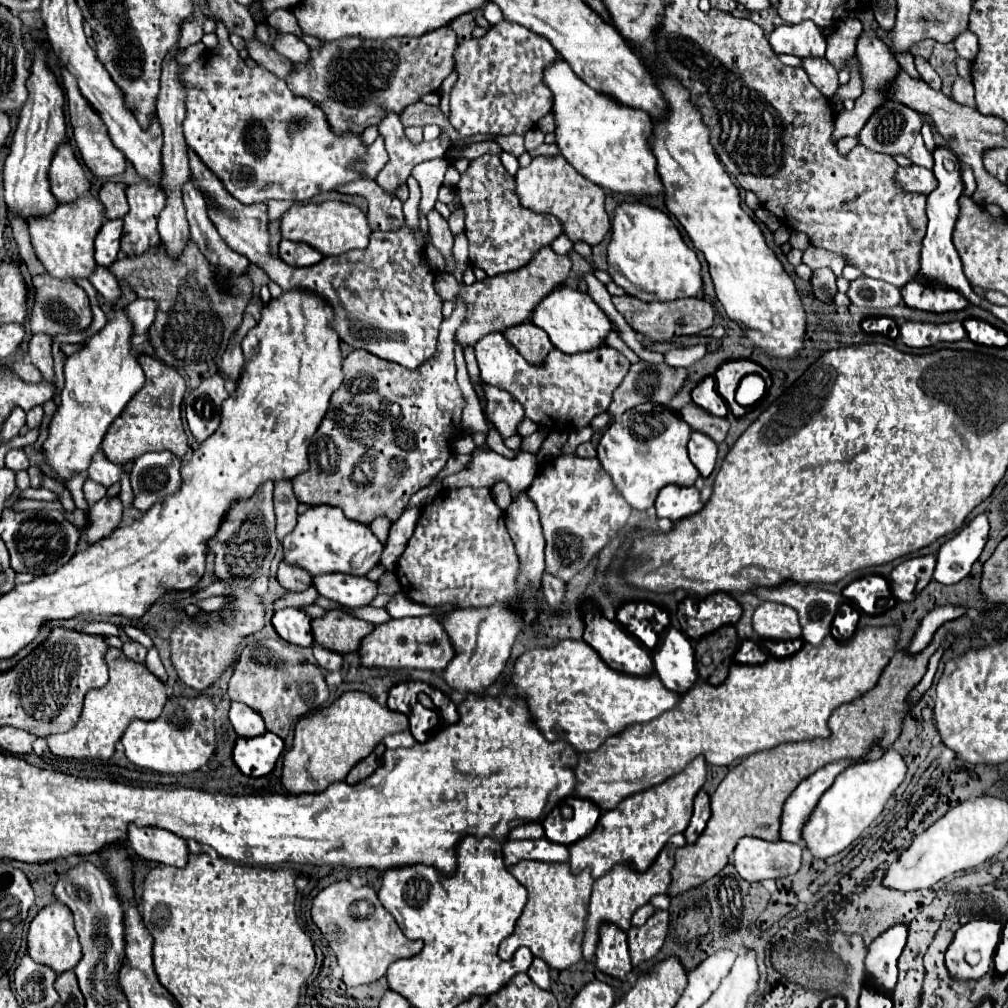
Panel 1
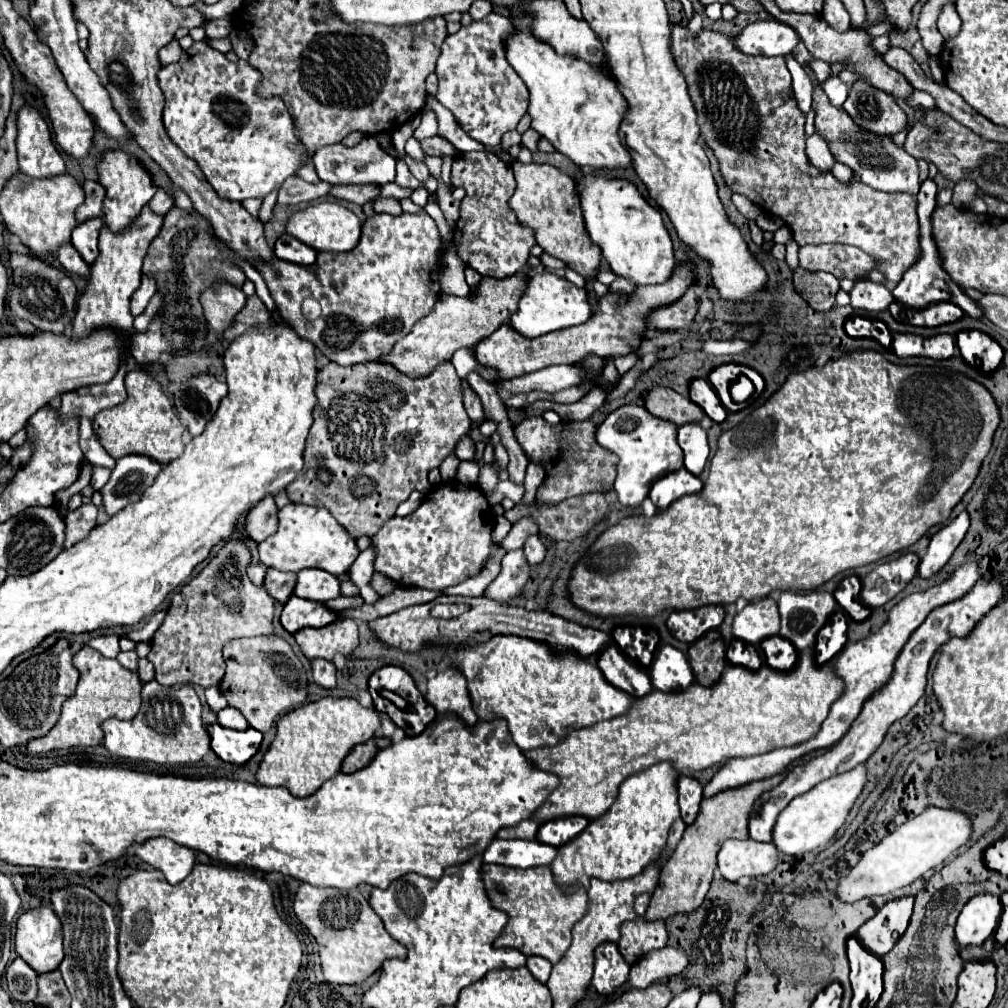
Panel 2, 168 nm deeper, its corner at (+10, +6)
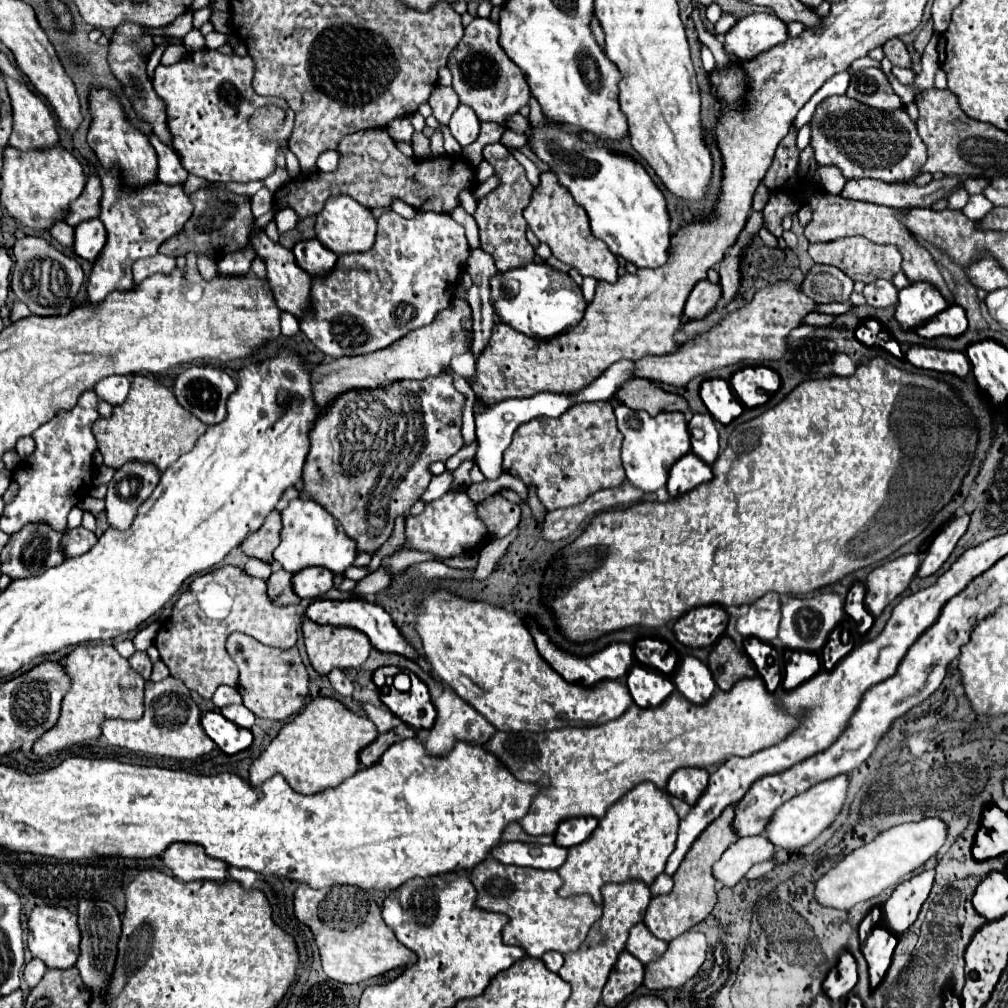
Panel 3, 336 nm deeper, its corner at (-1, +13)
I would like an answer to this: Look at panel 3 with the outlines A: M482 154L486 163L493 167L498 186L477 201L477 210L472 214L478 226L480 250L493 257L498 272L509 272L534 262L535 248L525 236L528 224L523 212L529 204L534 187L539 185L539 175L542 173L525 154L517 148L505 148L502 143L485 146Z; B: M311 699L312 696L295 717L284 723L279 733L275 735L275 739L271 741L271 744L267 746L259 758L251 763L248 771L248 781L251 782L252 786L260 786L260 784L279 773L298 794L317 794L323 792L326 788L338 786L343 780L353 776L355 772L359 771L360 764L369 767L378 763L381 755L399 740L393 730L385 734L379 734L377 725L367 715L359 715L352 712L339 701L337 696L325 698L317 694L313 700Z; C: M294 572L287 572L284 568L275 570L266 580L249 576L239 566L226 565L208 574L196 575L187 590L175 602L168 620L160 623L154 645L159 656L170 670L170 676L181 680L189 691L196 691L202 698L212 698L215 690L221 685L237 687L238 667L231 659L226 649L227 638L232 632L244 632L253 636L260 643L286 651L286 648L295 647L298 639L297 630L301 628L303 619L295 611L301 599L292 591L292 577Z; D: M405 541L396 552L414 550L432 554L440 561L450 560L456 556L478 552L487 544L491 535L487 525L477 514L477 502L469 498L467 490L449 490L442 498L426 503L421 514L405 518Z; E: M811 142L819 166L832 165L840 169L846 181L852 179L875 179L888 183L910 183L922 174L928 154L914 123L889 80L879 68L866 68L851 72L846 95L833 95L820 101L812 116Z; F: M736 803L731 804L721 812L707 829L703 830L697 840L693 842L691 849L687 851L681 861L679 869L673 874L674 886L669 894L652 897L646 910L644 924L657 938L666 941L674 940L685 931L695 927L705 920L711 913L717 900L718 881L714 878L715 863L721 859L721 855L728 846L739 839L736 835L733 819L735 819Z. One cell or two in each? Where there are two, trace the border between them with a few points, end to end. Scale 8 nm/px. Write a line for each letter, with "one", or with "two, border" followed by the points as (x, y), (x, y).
A: two, border (508, 148), (507, 150), (523, 168), (528, 181), (534, 186)
B: two, border (379, 734), (358, 754), (360, 763)
C: two, border (266, 581), (267, 596), (274, 603), (280, 606), (289, 603), (295, 605)
D: one
E: two, border (846, 95), (877, 109), (893, 110), (895, 108), (904, 108)
F: one

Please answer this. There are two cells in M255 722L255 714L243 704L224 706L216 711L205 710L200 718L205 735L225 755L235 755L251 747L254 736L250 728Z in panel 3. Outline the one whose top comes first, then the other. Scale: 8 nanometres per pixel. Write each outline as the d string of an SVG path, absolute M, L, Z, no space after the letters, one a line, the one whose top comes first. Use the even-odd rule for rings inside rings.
M243 704L224 706L219 712L225 716L227 720L234 722L241 728L250 729L256 722L255 714Z
M205 710L200 718L205 735L209 736L216 747L225 755L235 755L248 750L254 736L250 729L241 728L220 714L219 710Z

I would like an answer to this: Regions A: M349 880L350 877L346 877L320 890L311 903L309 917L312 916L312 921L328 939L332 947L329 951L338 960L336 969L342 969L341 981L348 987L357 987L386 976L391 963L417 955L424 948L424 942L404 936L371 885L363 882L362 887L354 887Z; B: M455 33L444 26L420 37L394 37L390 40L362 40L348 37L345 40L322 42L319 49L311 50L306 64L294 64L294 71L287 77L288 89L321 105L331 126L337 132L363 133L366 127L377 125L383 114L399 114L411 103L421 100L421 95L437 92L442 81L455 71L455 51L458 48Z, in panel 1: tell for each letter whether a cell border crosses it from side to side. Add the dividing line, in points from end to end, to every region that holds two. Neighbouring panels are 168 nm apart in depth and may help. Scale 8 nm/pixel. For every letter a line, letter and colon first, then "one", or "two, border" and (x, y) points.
A: one
B: one

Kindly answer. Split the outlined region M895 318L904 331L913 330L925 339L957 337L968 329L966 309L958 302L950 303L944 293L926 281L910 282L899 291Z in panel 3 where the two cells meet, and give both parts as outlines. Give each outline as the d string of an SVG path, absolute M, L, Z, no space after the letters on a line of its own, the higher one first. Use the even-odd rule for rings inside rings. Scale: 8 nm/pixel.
M910 282L898 294L895 318L904 331L914 330L950 306L950 301L934 284Z
M958 302L933 316L926 323L916 327L913 331L925 339L938 338L939 336L957 337L968 329L967 312Z

